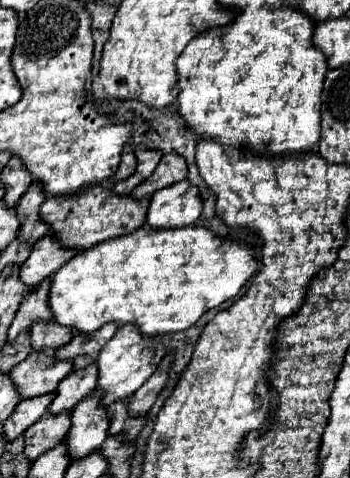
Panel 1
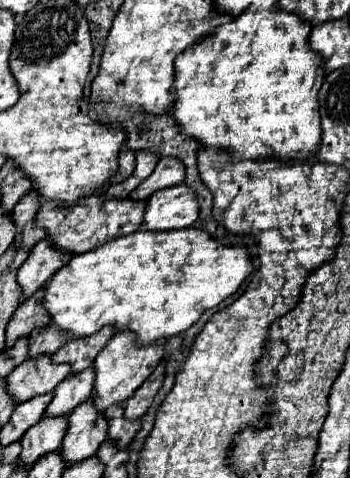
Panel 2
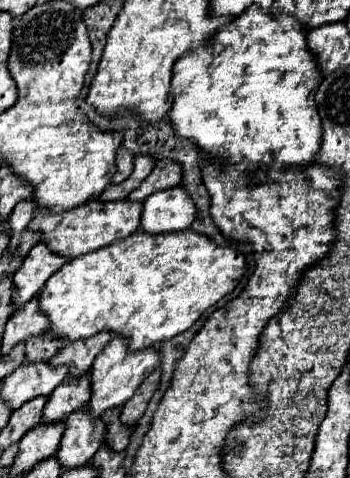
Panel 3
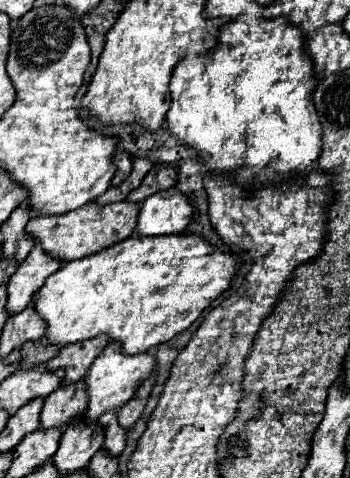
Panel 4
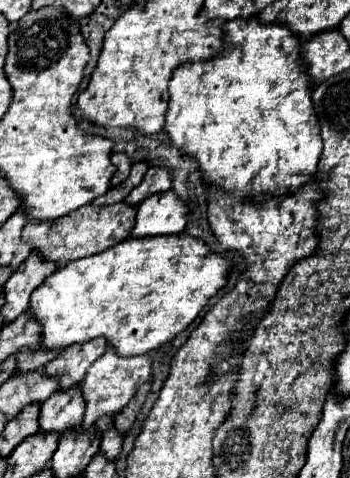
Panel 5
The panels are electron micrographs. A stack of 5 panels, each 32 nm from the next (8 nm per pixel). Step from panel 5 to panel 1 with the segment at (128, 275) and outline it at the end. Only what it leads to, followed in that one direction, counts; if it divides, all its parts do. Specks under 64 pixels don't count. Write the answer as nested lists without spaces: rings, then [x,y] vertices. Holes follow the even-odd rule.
[[[192,224],[188,228],[168,228],[168,232],[152,232],[150,228],[142,226],[130,234],[116,236],[86,248],[84,252],[78,252],[68,264],[64,264],[64,268],[52,276],[50,310],[56,322],[72,326],[74,332],[80,334],[94,332],[108,322],[138,324],[144,336],[174,334],[196,324],[210,308],[234,298],[256,272],[256,268],[258,264],[252,246],[218,236],[204,226]]]

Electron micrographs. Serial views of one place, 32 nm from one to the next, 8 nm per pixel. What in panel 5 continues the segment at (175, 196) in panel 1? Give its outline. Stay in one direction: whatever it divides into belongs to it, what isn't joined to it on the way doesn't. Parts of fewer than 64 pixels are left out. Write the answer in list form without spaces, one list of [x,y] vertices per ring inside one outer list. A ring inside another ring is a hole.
[[[170,190],[150,196],[138,206],[134,238],[142,236],[170,236],[182,234],[188,220],[188,204],[184,204]]]

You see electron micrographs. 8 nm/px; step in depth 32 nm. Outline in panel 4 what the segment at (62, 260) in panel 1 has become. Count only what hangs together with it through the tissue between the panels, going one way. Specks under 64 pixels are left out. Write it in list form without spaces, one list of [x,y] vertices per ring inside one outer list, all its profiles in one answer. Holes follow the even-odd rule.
[[[32,248],[8,282],[8,314],[14,316],[30,304],[32,296],[42,288],[46,278],[60,268],[60,260],[48,260],[40,248]]]

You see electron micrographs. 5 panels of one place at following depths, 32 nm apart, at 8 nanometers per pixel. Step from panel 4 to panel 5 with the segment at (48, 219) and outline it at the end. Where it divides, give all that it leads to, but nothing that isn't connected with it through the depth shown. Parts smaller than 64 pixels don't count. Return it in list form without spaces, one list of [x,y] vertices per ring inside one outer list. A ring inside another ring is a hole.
[[[126,202],[110,206],[88,204],[84,208],[78,208],[76,212],[70,212],[68,216],[64,216],[64,220],[52,220],[52,224],[44,224],[44,220],[36,220],[36,224],[26,224],[22,240],[38,248],[46,260],[64,266],[72,260],[98,254],[126,240],[128,232],[132,232],[132,220],[136,220],[136,208],[130,208],[130,204]]]

